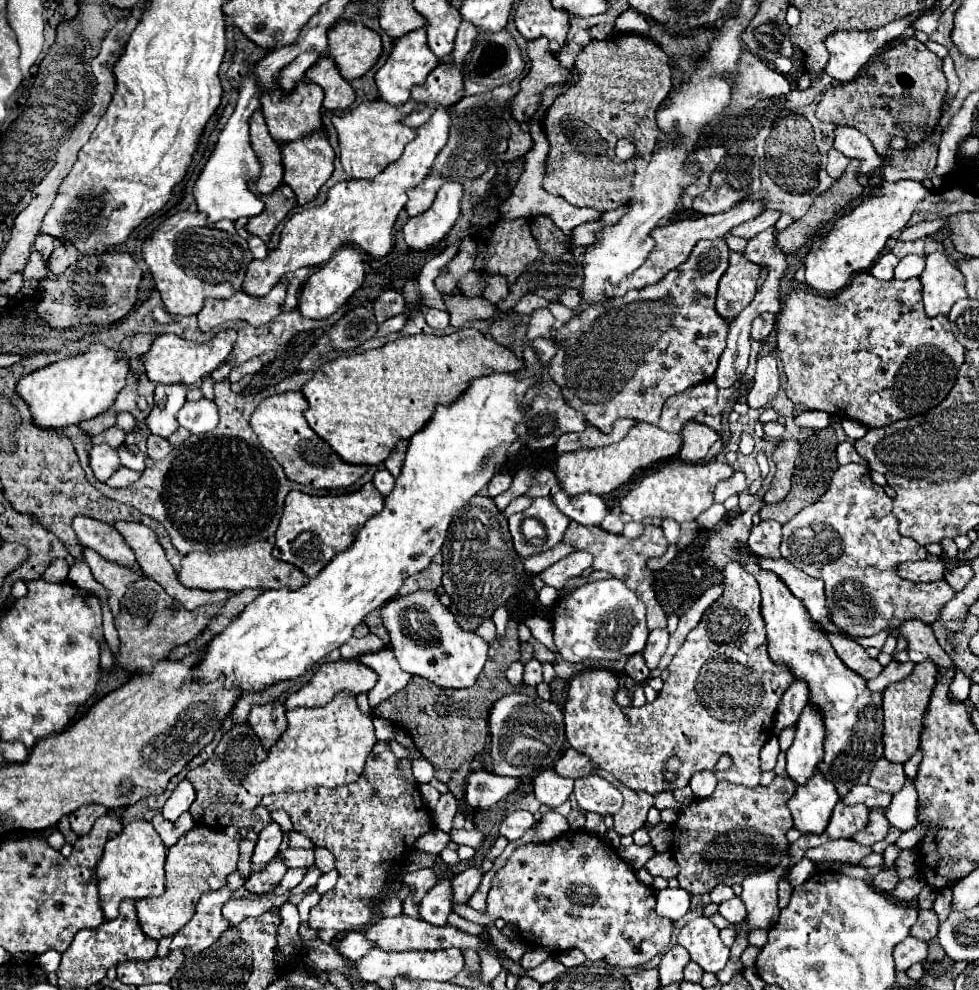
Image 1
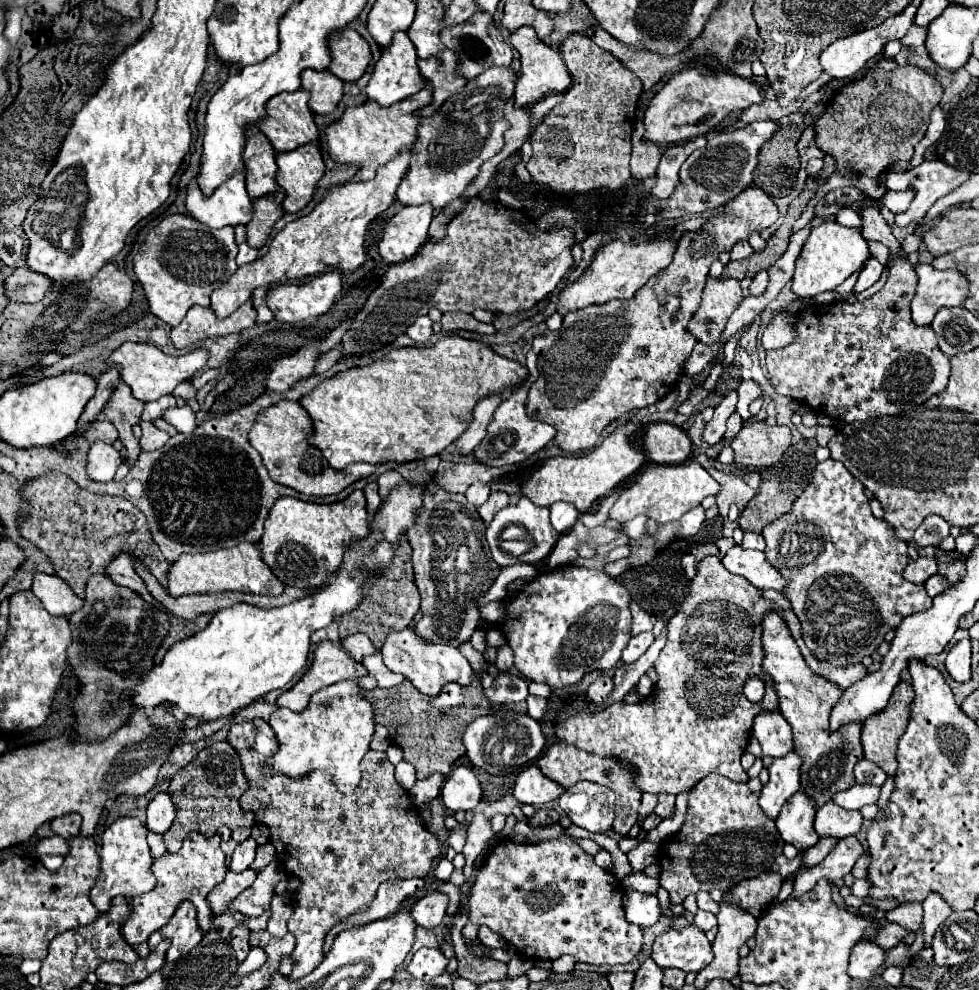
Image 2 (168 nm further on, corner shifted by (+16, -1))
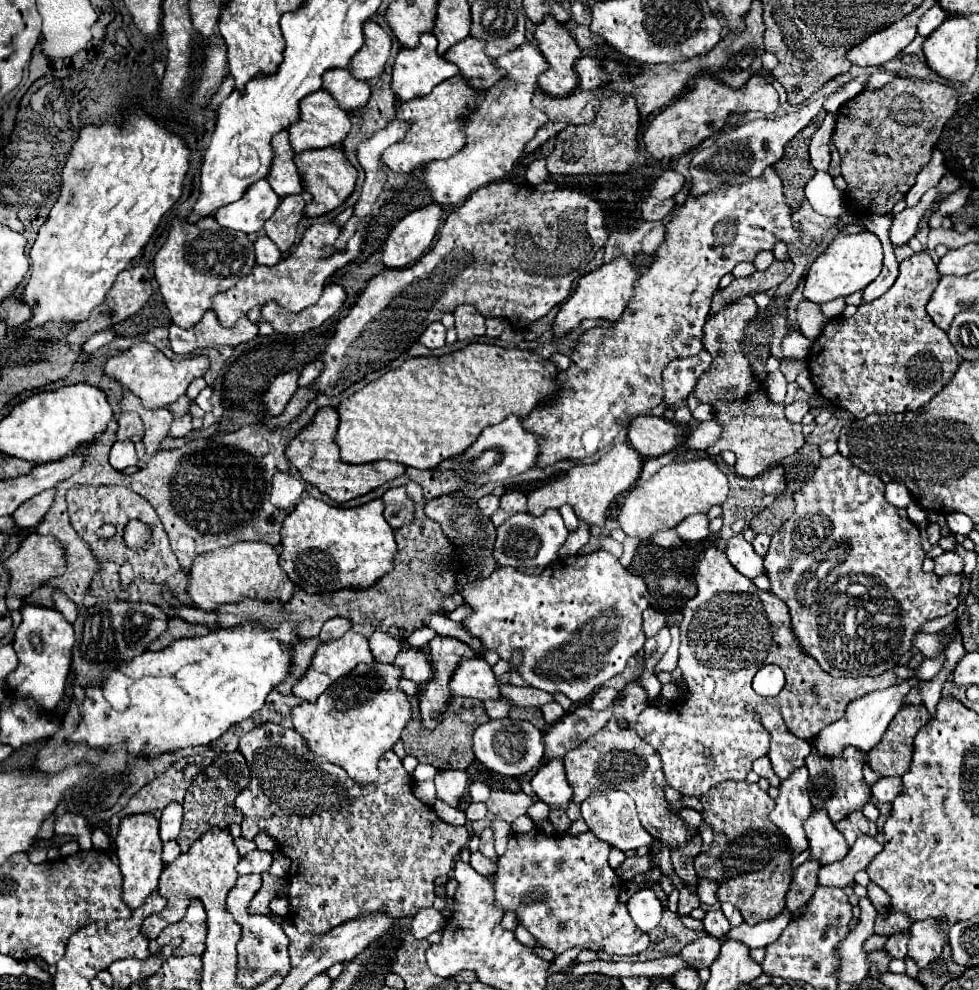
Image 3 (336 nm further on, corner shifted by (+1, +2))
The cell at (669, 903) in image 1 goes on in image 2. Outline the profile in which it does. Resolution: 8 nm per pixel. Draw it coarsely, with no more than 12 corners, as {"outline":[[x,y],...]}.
{"outline":[[628,892],[624,910],[642,928],[660,920],[656,894]]}

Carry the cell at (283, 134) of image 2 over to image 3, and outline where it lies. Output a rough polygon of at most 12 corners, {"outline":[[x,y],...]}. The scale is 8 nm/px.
{"outline":[[325,89],[301,99],[293,151],[339,145],[349,113]]}

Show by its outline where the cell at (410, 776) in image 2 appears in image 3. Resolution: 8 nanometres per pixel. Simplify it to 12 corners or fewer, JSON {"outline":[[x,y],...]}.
{"outline":[[419,765],[413,773],[415,781],[427,781],[437,775],[431,765]]}

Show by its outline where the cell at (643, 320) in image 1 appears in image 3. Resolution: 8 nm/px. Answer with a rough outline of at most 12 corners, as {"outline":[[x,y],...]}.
{"outline":[[773,167],[687,197],[619,321],[581,335],[523,429],[591,457],[703,349],[721,277],[793,227]]}

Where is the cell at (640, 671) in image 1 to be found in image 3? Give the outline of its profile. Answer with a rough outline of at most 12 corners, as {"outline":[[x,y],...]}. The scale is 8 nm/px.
{"outline":[[603,689],[589,701],[593,711],[607,709],[615,697],[615,689]]}

